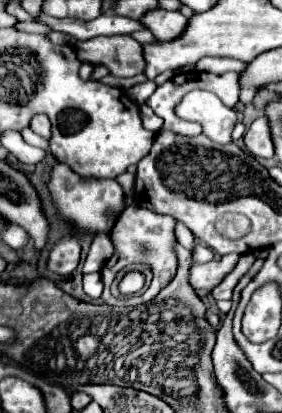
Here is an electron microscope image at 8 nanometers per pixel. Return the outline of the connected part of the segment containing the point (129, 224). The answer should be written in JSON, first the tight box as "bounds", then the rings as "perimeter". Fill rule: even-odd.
{"bounds":[101,205,177,306],"perimeter":[[[138,205],[127,206],[117,222],[115,222],[111,230],[111,239],[114,245],[114,253],[105,268],[101,270],[103,274],[103,284],[105,284],[105,290],[101,294],[101,298],[107,302],[107,304],[115,304],[115,306],[137,306],[137,304],[143,304],[151,298],[157,296],[159,290],[163,290],[171,278],[175,276],[177,272],[177,252],[175,252],[175,218],[171,216],[165,216],[165,214],[155,214],[151,210],[145,210]],[[131,264],[147,264],[151,266],[151,272],[153,272],[153,280],[151,280],[151,286],[141,294],[141,296],[131,296],[131,298],[113,298],[111,292],[109,292],[109,286],[111,286],[111,280],[115,276],[115,272],[131,266]]]}

